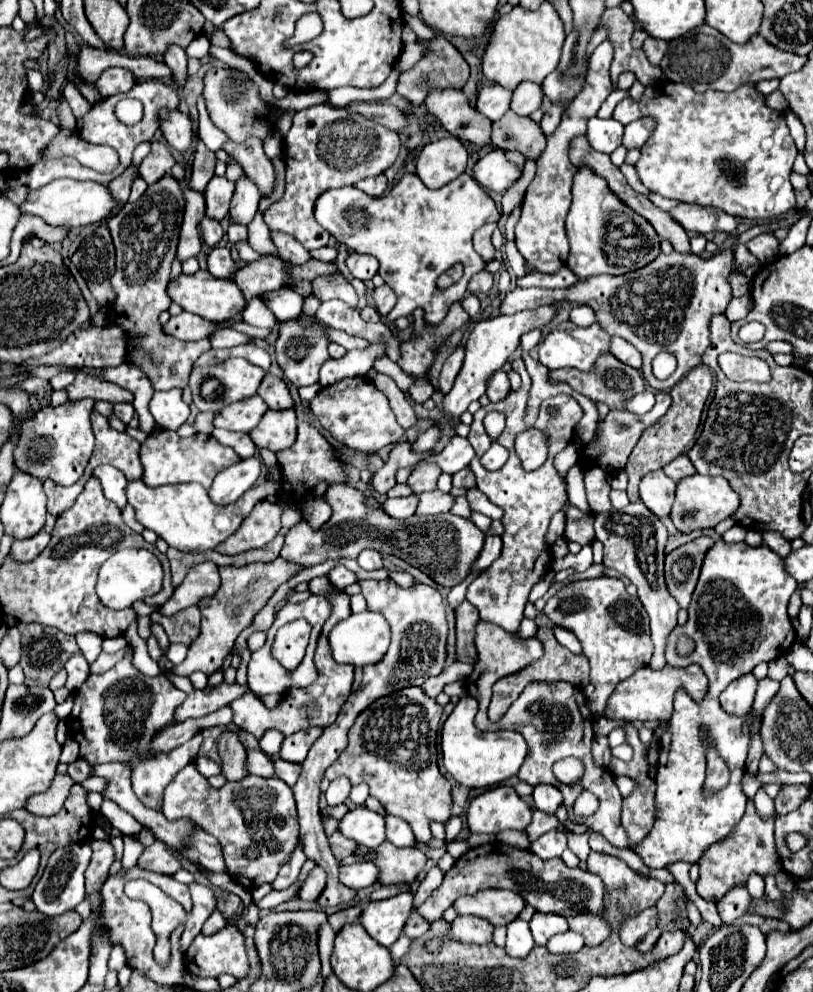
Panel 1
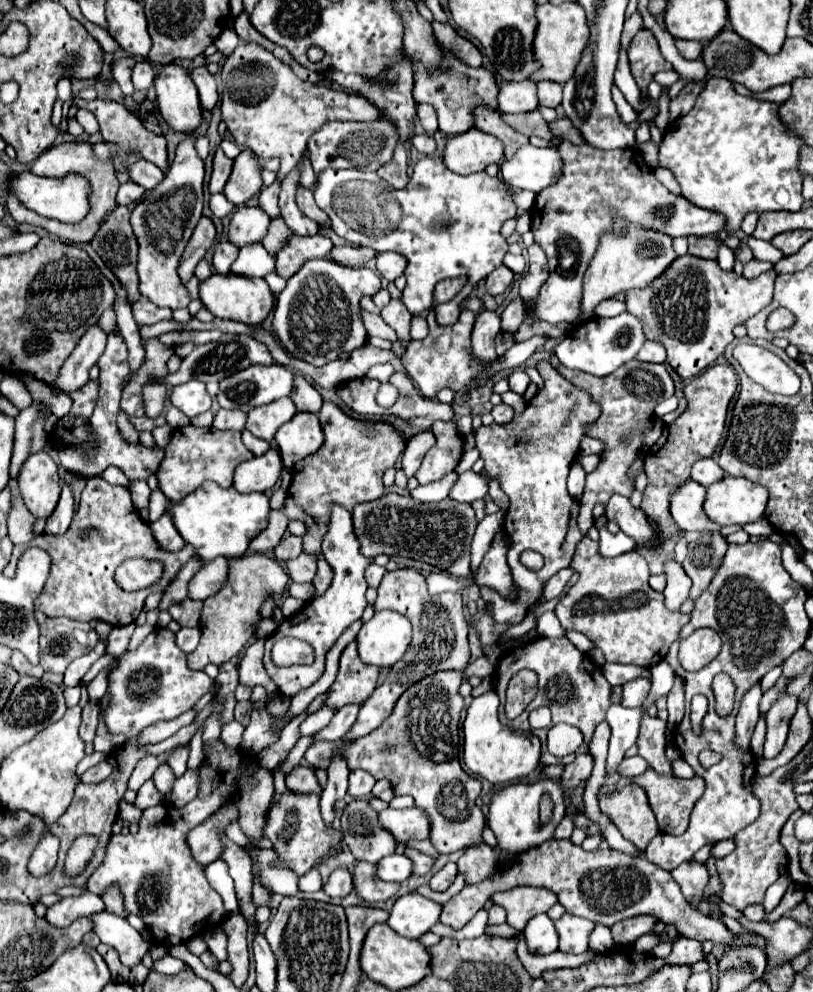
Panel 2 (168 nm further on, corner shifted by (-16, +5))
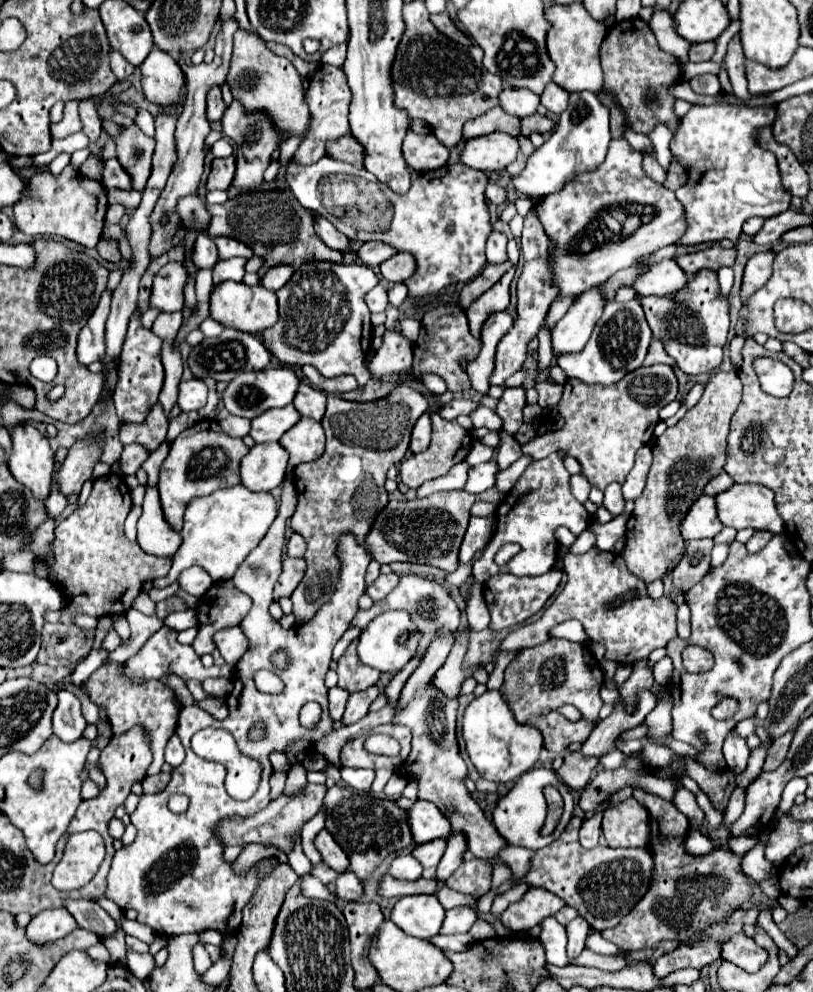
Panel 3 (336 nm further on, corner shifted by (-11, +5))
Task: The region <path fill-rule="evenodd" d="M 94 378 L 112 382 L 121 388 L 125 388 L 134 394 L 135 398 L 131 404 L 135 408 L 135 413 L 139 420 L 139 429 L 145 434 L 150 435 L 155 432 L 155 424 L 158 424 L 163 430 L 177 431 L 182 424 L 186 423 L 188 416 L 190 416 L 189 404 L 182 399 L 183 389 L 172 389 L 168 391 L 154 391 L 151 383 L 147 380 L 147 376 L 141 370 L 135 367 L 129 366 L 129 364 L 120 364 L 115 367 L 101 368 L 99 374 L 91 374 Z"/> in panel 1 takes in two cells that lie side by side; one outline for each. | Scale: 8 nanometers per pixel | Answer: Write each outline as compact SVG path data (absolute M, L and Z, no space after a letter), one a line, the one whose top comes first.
M123 363L120 366L101 368L99 374L91 375L96 379L112 382L112 384L132 392L135 398L131 404L133 404L138 416L139 429L147 435L155 432L156 422L149 411L149 403L154 390L147 380L147 376L141 370Z
M183 389L154 391L149 403L149 411L154 421L163 430L177 431L190 416L189 404L182 399Z

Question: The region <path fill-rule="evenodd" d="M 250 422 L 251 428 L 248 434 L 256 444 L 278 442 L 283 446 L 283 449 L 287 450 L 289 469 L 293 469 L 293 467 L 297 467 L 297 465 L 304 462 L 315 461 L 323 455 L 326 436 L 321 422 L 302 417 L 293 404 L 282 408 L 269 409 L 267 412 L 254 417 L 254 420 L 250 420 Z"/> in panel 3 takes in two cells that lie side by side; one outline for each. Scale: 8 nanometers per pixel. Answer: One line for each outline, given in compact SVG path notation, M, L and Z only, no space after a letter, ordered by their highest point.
M293 404L269 409L254 417L254 420L250 420L251 428L248 434L256 444L278 442L283 433L298 424L301 417L302 415L297 412Z
M301 417L298 424L283 433L278 443L287 450L288 466L289 469L293 469L301 463L315 461L321 457L325 449L326 436L321 422Z

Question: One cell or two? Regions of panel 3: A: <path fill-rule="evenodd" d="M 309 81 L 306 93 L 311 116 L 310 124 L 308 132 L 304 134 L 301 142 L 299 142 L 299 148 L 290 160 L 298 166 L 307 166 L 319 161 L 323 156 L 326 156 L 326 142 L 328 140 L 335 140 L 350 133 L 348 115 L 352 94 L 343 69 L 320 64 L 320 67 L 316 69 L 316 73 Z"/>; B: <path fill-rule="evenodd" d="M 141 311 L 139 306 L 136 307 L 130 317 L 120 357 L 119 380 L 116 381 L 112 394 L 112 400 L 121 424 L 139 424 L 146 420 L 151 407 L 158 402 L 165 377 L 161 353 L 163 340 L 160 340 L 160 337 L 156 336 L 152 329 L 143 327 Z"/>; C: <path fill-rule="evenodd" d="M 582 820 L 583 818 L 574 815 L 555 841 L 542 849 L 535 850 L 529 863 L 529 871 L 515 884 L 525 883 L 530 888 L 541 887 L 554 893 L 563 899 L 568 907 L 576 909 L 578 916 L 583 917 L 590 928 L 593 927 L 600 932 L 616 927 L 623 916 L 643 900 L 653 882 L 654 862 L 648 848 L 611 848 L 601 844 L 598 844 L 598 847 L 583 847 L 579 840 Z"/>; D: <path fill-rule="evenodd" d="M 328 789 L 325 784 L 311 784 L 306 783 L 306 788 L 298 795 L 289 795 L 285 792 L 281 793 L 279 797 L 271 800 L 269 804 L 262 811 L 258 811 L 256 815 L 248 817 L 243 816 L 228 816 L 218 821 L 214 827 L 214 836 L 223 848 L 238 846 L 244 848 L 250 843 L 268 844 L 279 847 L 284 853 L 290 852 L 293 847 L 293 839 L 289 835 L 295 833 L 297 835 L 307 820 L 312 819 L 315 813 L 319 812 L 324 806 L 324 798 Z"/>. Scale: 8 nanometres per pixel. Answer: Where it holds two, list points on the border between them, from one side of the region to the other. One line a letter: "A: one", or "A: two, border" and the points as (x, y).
A: one
B: one
C: one
D: one

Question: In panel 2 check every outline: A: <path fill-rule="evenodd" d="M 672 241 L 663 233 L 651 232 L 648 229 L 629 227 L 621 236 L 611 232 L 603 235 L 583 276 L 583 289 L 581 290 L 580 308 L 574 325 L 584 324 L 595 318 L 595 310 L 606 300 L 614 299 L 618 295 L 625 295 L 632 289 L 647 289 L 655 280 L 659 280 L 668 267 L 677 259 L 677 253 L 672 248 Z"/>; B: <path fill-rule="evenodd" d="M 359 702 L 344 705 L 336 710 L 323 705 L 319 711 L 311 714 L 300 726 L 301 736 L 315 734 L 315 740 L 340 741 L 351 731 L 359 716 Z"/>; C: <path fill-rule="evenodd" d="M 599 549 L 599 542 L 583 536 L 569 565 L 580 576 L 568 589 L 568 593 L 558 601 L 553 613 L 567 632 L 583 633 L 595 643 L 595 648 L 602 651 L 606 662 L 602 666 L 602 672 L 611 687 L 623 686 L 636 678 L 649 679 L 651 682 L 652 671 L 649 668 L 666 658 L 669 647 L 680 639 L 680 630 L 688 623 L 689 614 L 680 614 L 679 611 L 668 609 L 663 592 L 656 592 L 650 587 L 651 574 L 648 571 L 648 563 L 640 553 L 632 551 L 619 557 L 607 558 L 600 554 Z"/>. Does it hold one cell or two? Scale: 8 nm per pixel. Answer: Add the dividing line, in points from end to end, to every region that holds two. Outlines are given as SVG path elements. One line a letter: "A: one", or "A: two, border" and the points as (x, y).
A: one
B: two, border (337, 710), (327, 725), (315, 734)
C: two, border (606, 663), (633, 663), (648, 669)

